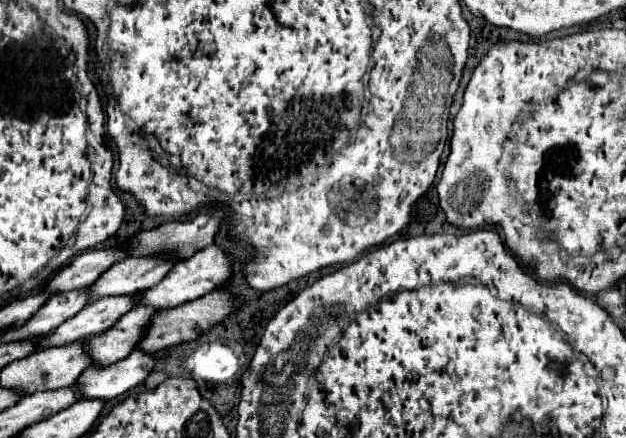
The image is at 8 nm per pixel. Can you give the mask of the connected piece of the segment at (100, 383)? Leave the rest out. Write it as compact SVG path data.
M134 350L124 360L110 364L102 370L98 368L84 370L80 380L76 380L76 384L84 394L84 398L110 400L142 384L148 378L148 374L154 370L154 366L156 366L156 358L150 352Z

